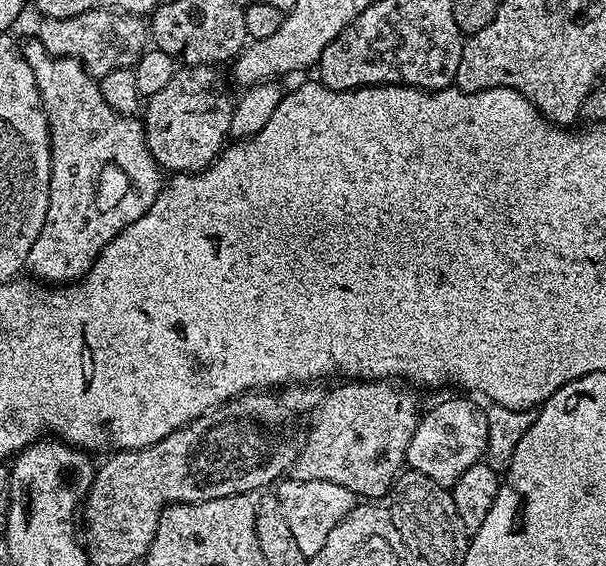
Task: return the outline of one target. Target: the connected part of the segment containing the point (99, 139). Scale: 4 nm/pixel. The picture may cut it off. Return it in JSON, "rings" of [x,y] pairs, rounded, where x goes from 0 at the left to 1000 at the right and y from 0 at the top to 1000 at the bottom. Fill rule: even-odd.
{"rings":[[[51,67],[46,78],[40,76],[36,88],[58,133],[84,239],[81,364],[68,413],[61,413],[61,428],[54,428],[45,451],[43,472],[48,481],[51,473],[53,489],[78,498],[122,498],[150,475],[163,443],[188,417],[200,413],[206,399],[226,392],[226,385],[233,385],[233,378],[252,364],[266,330],[266,299],[243,256],[238,214],[186,196],[173,180],[165,143],[130,108],[116,99],[91,99],[78,92],[61,67]]]}

